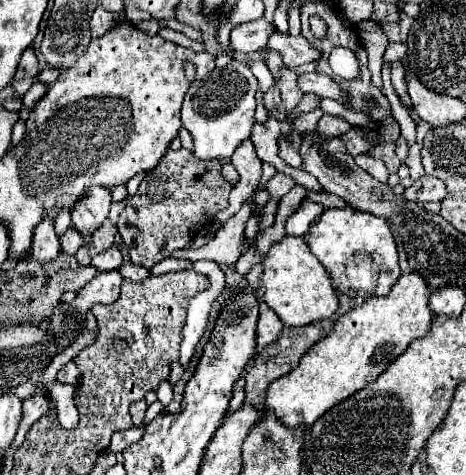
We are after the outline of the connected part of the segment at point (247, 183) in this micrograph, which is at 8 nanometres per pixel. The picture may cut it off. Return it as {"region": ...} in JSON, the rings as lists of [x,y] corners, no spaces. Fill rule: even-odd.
{"region":[[[251,140],[243,142],[239,146],[239,150],[235,150],[235,154],[231,156],[231,164],[235,166],[235,170],[239,172],[241,180],[239,184],[231,190],[231,198],[229,198],[229,206],[215,216],[213,224],[223,226],[243,204],[245,200],[259,188],[261,184],[261,160],[255,154],[255,146]]]}

